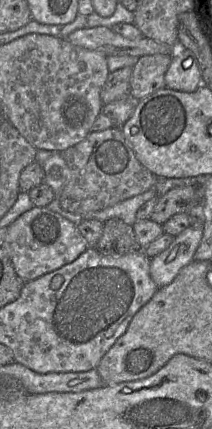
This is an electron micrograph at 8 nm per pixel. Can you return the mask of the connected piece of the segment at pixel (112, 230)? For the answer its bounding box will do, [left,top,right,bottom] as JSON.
[88,218,143,256]

